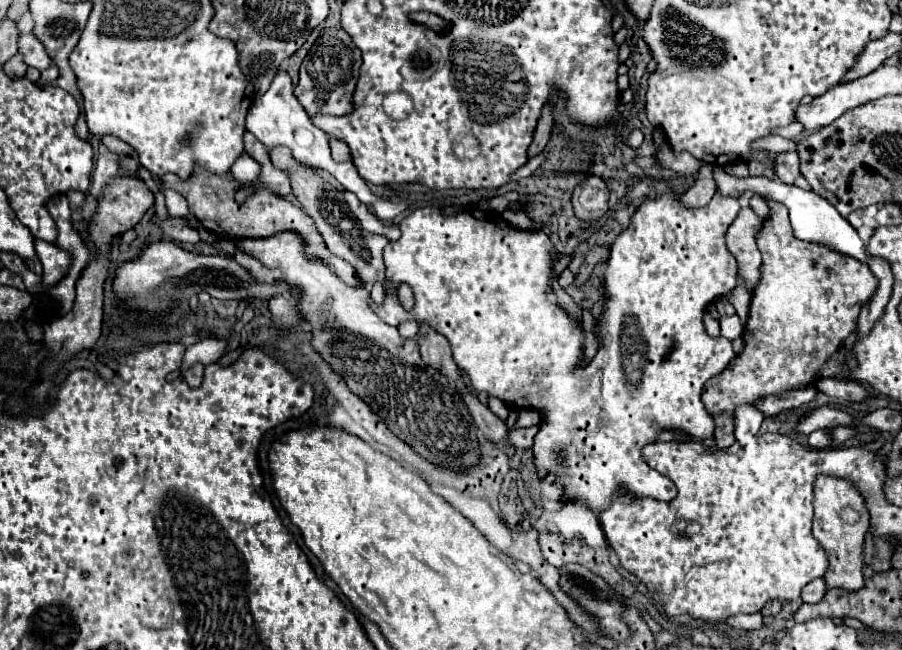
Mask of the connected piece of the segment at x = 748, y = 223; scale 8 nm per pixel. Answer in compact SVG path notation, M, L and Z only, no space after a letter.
M742 208L734 224L726 232L726 248L738 262L738 276L742 278L746 290L752 294L760 282L760 250L756 246L756 236L764 220L754 214L752 208Z

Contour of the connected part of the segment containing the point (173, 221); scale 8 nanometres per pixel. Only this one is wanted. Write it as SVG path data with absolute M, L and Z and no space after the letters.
M154 216L154 224L158 224L158 226L164 230L164 234L170 236L172 240L186 242L186 244L196 244L196 242L200 242L200 236L197 230L186 226L182 218L170 218L170 220L166 220L166 222L160 222L160 220L156 220L156 216Z

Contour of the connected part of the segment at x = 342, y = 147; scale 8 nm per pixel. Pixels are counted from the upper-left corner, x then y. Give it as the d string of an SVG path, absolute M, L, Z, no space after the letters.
M328 136L328 138L330 138L330 152L332 152L332 158L334 158L336 162L350 160L350 150L348 150L348 146L346 146L342 140L334 138L334 136Z

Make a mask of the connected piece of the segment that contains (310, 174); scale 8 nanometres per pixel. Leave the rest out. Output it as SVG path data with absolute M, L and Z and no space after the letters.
M274 146L274 150L270 150L270 160L272 160L274 168L280 168L280 170L288 172L290 184L292 184L292 194L302 204L302 210L316 222L316 228L322 234L324 244L328 246L328 250L334 252L336 256L344 258L346 262L350 262L362 284L366 284L366 286L372 286L374 282L384 284L382 250L386 248L388 238L366 232L360 226L360 220L350 212L350 208L348 208L348 204L342 196L342 190L338 186L326 182L322 176L318 176L316 168L310 168L310 166L298 162L290 154L290 150L286 150L286 146Z

